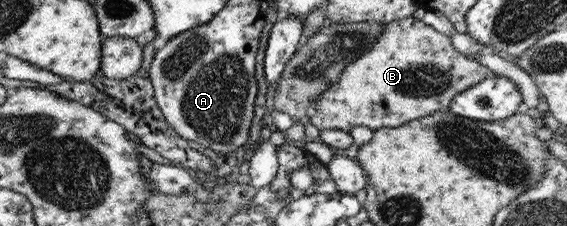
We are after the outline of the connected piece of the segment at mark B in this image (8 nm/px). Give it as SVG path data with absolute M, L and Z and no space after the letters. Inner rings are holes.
M413 16L389 21L383 29L378 41L374 42L365 54L352 60L342 70L339 80L317 97L316 111L311 113L311 123L319 131L339 129L350 132L356 125L364 125L375 131L380 128L404 126L414 119L447 109L458 94L489 77L497 77L497 74L480 62L472 63L468 57L462 57L452 47L450 37L438 33L434 27Z

